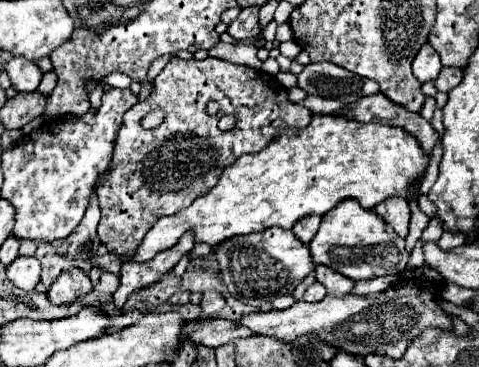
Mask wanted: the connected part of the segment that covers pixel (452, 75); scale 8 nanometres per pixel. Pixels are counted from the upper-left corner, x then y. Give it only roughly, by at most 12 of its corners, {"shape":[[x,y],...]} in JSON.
{"shape":[[441,68],[435,86],[449,92],[463,78],[461,68]]}

